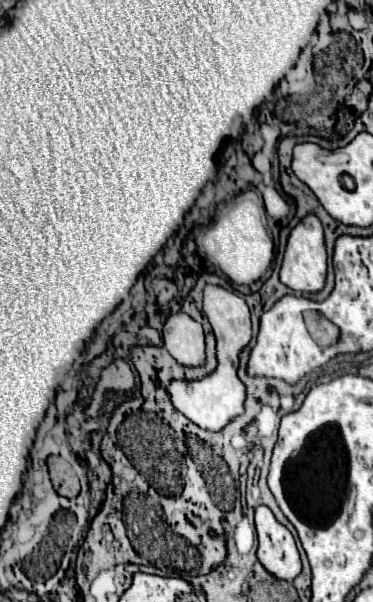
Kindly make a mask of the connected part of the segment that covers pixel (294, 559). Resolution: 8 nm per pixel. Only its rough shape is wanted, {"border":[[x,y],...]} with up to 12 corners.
{"border":[[268,506],[254,512],[258,560],[278,580],[300,574],[292,534]]}

